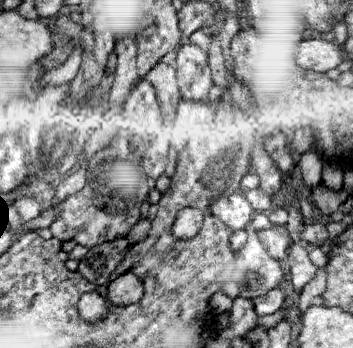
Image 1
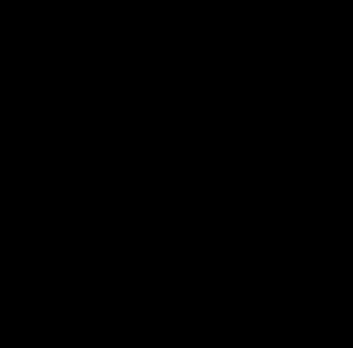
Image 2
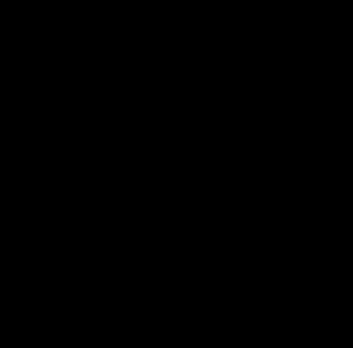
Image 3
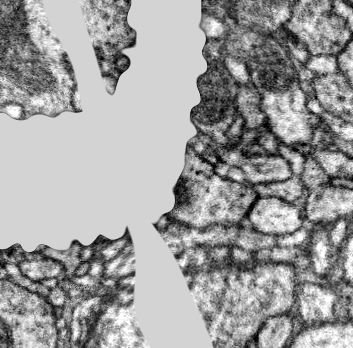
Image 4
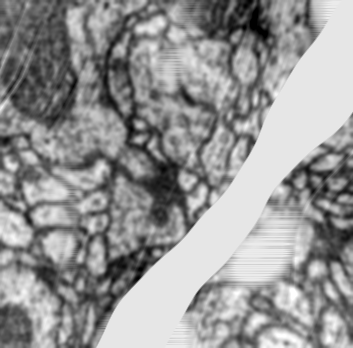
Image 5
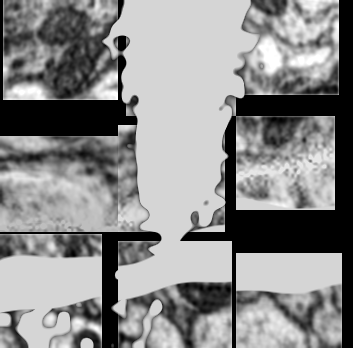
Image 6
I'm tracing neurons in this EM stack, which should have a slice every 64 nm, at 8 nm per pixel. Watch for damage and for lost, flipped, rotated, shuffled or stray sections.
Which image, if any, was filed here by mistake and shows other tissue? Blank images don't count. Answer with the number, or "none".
6

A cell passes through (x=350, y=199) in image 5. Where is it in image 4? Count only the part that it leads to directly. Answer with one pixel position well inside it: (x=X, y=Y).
(x=337, y=164)

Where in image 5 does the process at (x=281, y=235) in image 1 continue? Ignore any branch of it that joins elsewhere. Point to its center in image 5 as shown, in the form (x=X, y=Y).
(x=47, y=215)

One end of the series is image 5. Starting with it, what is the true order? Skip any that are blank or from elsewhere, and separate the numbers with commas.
5, 4, 1

